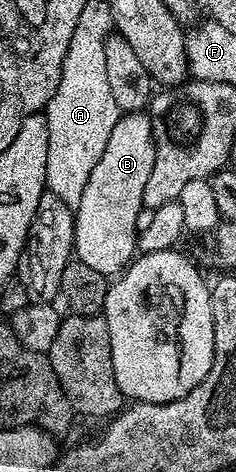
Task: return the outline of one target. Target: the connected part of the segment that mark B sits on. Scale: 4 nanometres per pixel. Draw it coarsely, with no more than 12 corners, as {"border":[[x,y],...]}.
{"border":[[124,113],[74,205],[74,255],[116,277],[154,169],[152,116]]}

